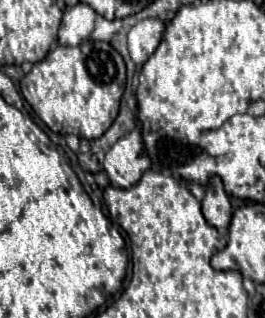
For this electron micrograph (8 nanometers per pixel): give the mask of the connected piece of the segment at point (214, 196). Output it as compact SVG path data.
M218 176L212 178L210 186L206 188L206 196L202 200L202 214L210 226L218 228L220 232L228 232L232 206L228 200L228 194L224 192L222 180Z

